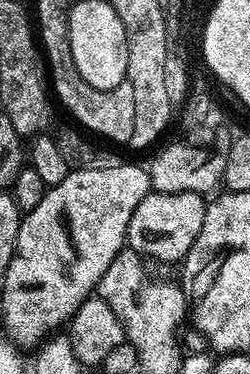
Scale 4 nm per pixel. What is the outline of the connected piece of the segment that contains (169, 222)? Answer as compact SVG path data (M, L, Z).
M152 193L147 195L141 201L141 205L137 205L137 209L133 209L133 217L129 221L127 230L126 246L138 255L142 255L147 261L156 259L159 263L175 263L178 259L186 260L193 241L197 241L197 233L201 233L201 225L205 221L206 212L207 203L204 196L197 193Z

